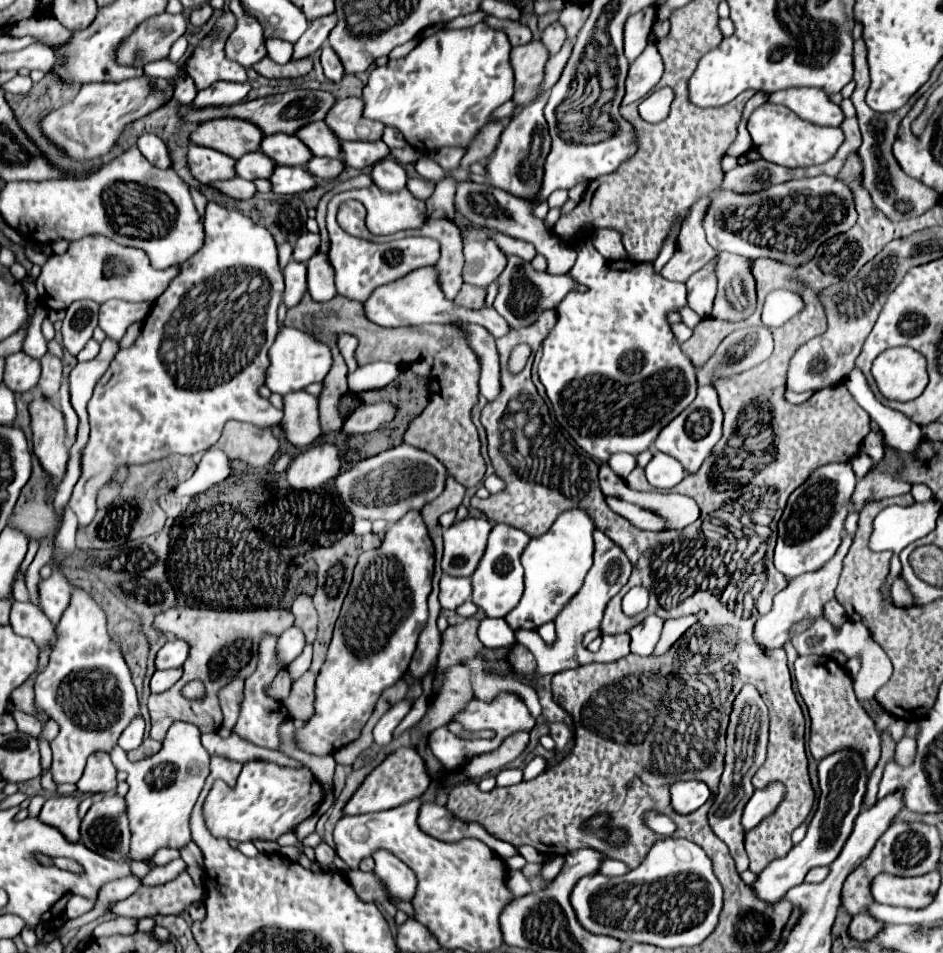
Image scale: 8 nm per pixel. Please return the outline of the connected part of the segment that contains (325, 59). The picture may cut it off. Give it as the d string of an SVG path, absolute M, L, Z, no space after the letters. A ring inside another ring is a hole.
M324 44L324 46L322 46L322 58L320 58L320 62L322 62L324 74L326 74L328 80L332 80L332 82L342 80L344 68L342 68L342 64L340 64L336 52L330 48L330 44Z

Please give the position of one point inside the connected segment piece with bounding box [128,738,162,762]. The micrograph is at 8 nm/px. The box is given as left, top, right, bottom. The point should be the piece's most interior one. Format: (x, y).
(148, 747)

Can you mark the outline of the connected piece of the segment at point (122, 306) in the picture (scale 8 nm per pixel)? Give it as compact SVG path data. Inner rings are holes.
M108 300L100 306L100 328L114 342L120 342L130 324L142 322L148 316L152 302L124 302L124 300Z

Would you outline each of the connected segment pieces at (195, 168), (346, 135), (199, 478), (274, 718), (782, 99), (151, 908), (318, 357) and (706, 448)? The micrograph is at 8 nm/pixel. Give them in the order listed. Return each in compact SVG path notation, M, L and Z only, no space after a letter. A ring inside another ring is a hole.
M190 146L190 150L188 150L188 166L190 166L192 174L204 184L234 178L236 176L234 164L236 164L234 158L226 156L224 152L214 150L214 148Z
M338 100L324 122L340 140L380 140L384 124L362 116L362 100Z
M212 448L212 450L208 450L202 456L202 460L200 460L196 472L194 472L194 476L190 480L182 482L176 488L176 494L180 494L180 496L196 496L196 494L206 492L208 488L224 482L230 474L232 474L230 460L224 456L222 450Z
M268 634L262 636L260 648L258 648L258 668L254 670L252 676L246 678L240 718L238 718L236 726L232 728L232 734L240 736L242 740L248 740L256 746L268 748L268 750L272 750L272 744L280 746L280 726L284 724L284 704L268 694L268 686L272 684L276 674L280 670L284 670L284 664L280 662L278 652L276 652L276 644L278 644L278 636L268 636Z
M792 88L786 92L770 94L770 102L790 108L802 120L818 126L840 126L844 112L818 88Z
M180 872L180 876L164 886L154 886L154 888L138 888L132 896L126 900L120 900L112 912L120 916L130 916L130 918L144 918L144 916L154 916L154 914L180 914L186 910L190 904L202 900L204 890L194 886L192 878L188 872Z
M284 328L278 332L276 342L270 348L270 366L266 370L266 386L276 394L290 394L296 390L304 390L312 382L322 382L330 372L332 352L320 340L306 332L298 332L296 328Z
M702 386L698 388L696 400L660 432L654 446L660 452L670 454L676 460L680 460L684 470L688 474L694 474L704 464L704 460L710 456L712 448L718 444L720 438L722 438L722 408L718 404L718 394L712 386Z

